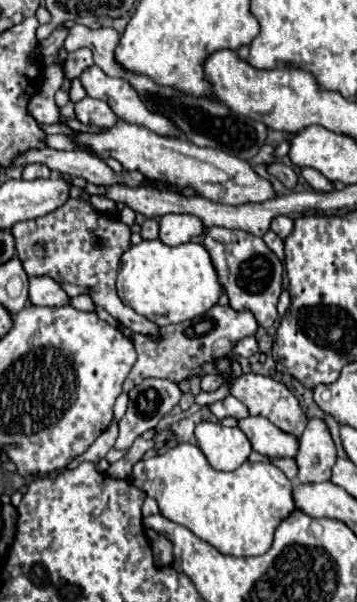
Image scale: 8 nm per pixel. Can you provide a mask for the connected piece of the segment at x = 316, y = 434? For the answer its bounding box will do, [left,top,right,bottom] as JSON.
[296,421,336,483]

